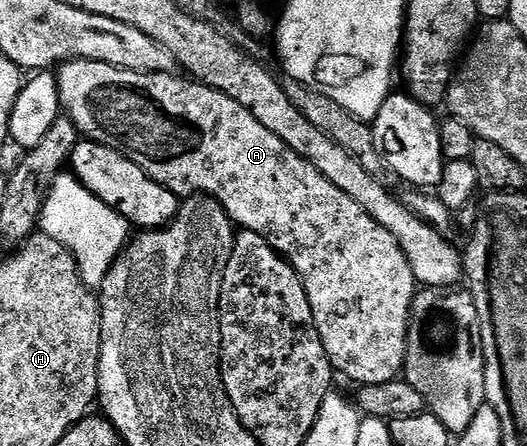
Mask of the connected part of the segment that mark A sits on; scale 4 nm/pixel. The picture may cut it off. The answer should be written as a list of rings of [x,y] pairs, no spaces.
[[[78,58],[74,62],[63,63],[56,74],[56,83],[60,93],[60,105],[63,113],[78,127],[81,135],[87,141],[97,142],[103,146],[109,146],[111,150],[117,150],[126,154],[138,168],[142,168],[154,181],[162,184],[170,192],[181,196],[195,196],[197,194],[207,194],[209,198],[217,198],[222,204],[222,208],[228,213],[229,218],[237,227],[258,232],[267,240],[283,258],[288,259],[288,263],[298,272],[302,284],[306,288],[306,296],[310,300],[310,312],[314,312],[314,324],[318,328],[318,336],[322,340],[322,348],[326,348],[326,356],[332,361],[333,371],[337,375],[345,374],[350,381],[356,382],[360,386],[369,386],[370,384],[386,384],[387,382],[397,381],[401,377],[404,369],[404,357],[406,356],[406,344],[408,343],[408,317],[412,311],[412,301],[416,299],[418,293],[418,283],[398,240],[386,232],[374,219],[367,214],[342,188],[334,188],[314,164],[302,160],[294,148],[282,144],[270,128],[265,128],[263,124],[258,124],[238,100],[230,100],[222,92],[218,92],[212,86],[204,86],[187,76],[181,76],[179,73],[171,74],[143,74],[133,70],[123,70],[120,66],[111,66],[105,62],[88,62],[84,58]]]

